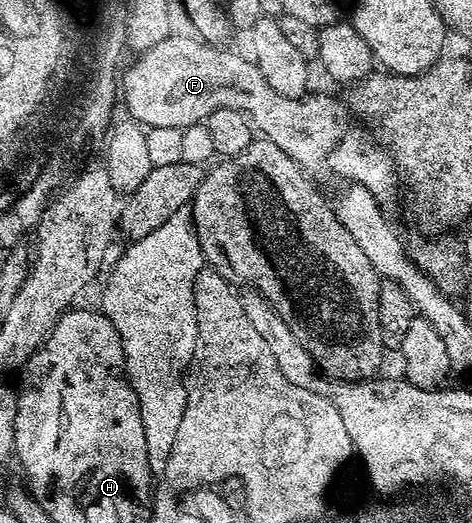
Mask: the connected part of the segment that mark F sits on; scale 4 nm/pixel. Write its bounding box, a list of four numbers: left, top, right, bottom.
[123,34,395,198]

